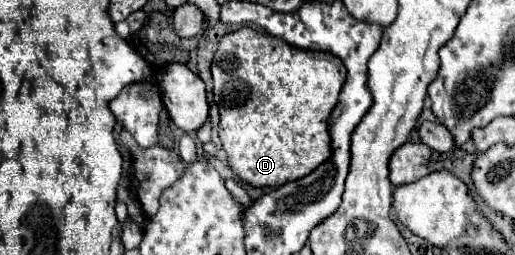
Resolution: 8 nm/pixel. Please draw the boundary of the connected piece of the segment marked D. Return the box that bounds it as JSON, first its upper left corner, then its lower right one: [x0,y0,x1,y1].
[212,27,346,187]

